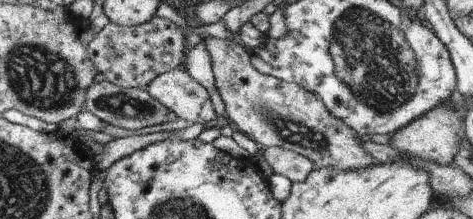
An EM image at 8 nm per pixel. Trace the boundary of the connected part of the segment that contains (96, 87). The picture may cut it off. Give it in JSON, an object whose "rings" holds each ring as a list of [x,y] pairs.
{"rings":[[[93,82],[93,85],[89,86],[89,91],[85,92],[85,110],[89,110],[107,124],[131,130],[133,133],[138,129],[167,123],[168,114],[171,112],[151,97],[145,88],[121,88],[109,82]]]}

